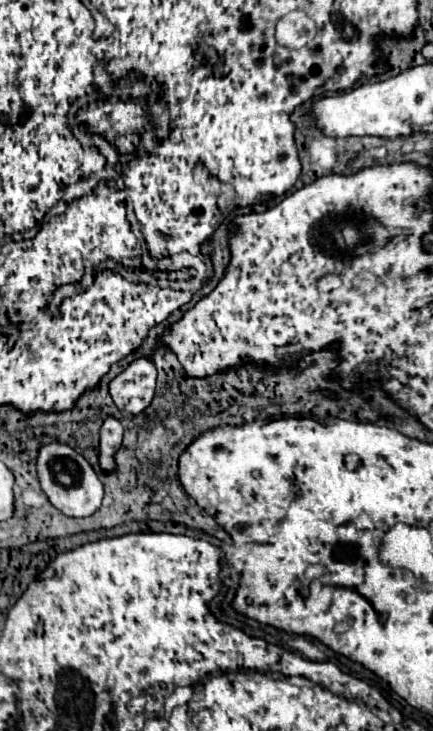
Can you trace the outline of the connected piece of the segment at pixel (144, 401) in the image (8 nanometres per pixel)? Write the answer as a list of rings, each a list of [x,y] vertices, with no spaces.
[[[148,358],[134,360],[110,382],[114,404],[126,414],[140,414],[150,406],[156,390],[156,368]]]

